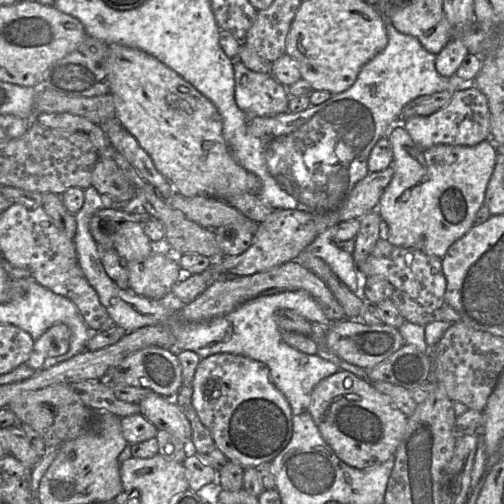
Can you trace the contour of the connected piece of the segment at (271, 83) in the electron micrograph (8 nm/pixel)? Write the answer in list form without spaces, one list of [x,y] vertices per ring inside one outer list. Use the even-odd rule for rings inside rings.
[[[238,59],[234,62],[235,93],[237,106],[250,117],[271,117],[288,111],[287,87],[280,84],[272,74],[248,69]]]

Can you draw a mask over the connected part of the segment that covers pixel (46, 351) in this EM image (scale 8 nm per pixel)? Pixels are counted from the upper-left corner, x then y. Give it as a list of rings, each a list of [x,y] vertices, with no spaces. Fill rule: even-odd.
[[[56,323],[34,341],[27,364],[35,371],[39,371],[46,358],[61,356],[69,350],[69,347],[69,327],[63,323]]]

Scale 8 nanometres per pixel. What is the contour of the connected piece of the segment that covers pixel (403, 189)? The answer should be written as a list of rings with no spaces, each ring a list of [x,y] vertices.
[[[401,123],[388,132],[393,151],[392,179],[385,188],[377,212],[386,224],[386,240],[394,246],[415,248],[443,258],[447,249],[475,224],[475,216],[484,204],[485,191],[496,162],[496,147],[486,139],[475,146],[439,144],[430,148],[417,145]]]

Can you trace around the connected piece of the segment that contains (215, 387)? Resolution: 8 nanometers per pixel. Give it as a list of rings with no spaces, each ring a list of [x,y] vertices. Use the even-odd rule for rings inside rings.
[[[220,353],[201,359],[191,383],[192,406],[201,423],[209,430],[216,447],[243,469],[270,463],[290,442],[293,414],[291,407],[270,378],[267,365],[250,358]]]

